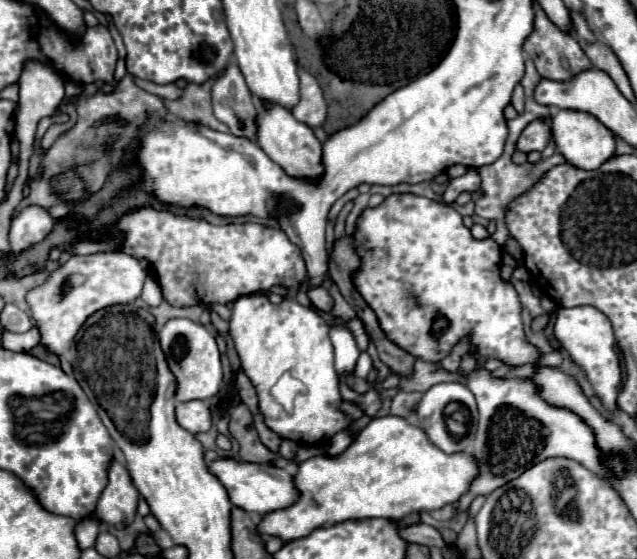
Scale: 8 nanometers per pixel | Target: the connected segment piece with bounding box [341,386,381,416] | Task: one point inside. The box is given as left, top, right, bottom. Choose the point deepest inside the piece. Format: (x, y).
(371, 402)

